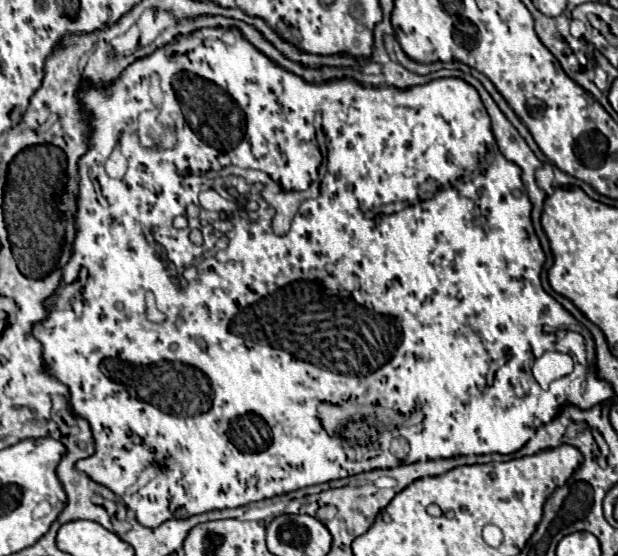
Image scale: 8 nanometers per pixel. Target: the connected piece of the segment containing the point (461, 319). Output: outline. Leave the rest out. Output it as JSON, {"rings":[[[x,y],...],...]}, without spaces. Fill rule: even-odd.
{"rings":[[[202,28],[202,30],[192,32],[192,34],[186,36],[186,38],[180,38],[180,40],[176,40],[176,42],[172,42],[172,44],[168,44],[168,46],[156,50],[152,56],[146,56],[146,58],[134,62],[130,68],[126,68],[126,70],[122,72],[120,80],[116,80],[108,90],[90,88],[90,90],[86,90],[86,92],[80,92],[80,100],[82,100],[84,108],[92,112],[92,118],[90,118],[90,122],[92,122],[92,134],[90,134],[90,150],[86,152],[86,156],[80,158],[80,198],[78,198],[78,212],[76,212],[78,236],[76,236],[76,242],[74,242],[74,256],[72,256],[72,260],[68,262],[68,266],[64,268],[64,284],[66,284],[66,286],[72,286],[72,284],[76,284],[82,276],[86,276],[86,280],[84,280],[86,284],[84,284],[82,290],[78,290],[78,292],[74,294],[72,302],[66,304],[64,308],[48,308],[48,320],[36,324],[36,326],[32,328],[32,334],[34,334],[34,338],[40,340],[42,346],[44,346],[44,362],[46,362],[48,372],[50,372],[54,378],[58,378],[62,384],[66,384],[66,386],[70,388],[70,392],[72,392],[72,400],[70,400],[70,402],[72,402],[74,414],[86,418],[86,420],[90,422],[90,426],[92,426],[92,434],[94,434],[94,442],[96,442],[96,452],[94,452],[90,458],[86,458],[86,460],[78,460],[78,462],[76,462],[76,468],[78,468],[80,472],[88,474],[94,482],[98,482],[98,484],[110,488],[116,496],[120,496],[120,498],[124,500],[124,504],[126,504],[130,510],[134,510],[134,514],[136,514],[136,518],[138,518],[138,522],[140,522],[142,526],[158,528],[164,520],[172,520],[172,518],[182,520],[182,518],[196,516],[196,514],[204,514],[204,512],[212,512],[212,510],[240,508],[240,506],[246,506],[246,504],[250,504],[250,502],[258,502],[258,500],[264,500],[264,498],[274,498],[274,496],[280,496],[280,494],[294,492],[294,490],[298,490],[298,488],[306,488],[306,486],[314,486],[314,484],[322,484],[322,482],[330,482],[330,480],[338,480],[338,478],[346,478],[346,476],[356,476],[356,474],[372,472],[372,470],[380,470],[380,468],[384,470],[384,468],[396,468],[396,466],[400,466],[400,464],[414,464],[414,462],[420,462],[420,460],[446,460],[446,458],[456,458],[456,456],[492,454],[492,452],[514,454],[514,452],[518,452],[518,450],[536,434],[536,424],[548,424],[548,422],[552,422],[552,418],[556,418],[556,416],[562,412],[564,406],[572,404],[572,406],[578,406],[578,408],[582,408],[582,410],[588,410],[588,408],[596,406],[596,400],[594,400],[594,398],[592,398],[592,400],[586,400],[586,392],[584,392],[584,384],[582,384],[584,378],[586,378],[586,372],[588,372],[588,366],[590,366],[590,364],[588,364],[588,358],[586,358],[586,342],[584,342],[584,338],[580,336],[580,332],[572,330],[572,328],[578,326],[578,322],[576,322],[576,318],[574,318],[570,312],[564,312],[564,308],[562,308],[550,294],[546,294],[546,292],[542,290],[542,284],[540,284],[540,270],[542,270],[546,258],[544,258],[540,240],[538,240],[538,236],[536,236],[536,232],[534,232],[534,228],[532,228],[532,220],[530,220],[532,202],[530,202],[530,198],[528,198],[528,194],[526,194],[526,188],[524,188],[524,182],[522,182],[522,172],[520,172],[520,168],[518,168],[514,162],[506,160],[506,158],[502,156],[502,152],[498,150],[496,140],[494,140],[494,134],[492,134],[492,130],[490,130],[490,118],[488,118],[488,114],[486,114],[486,108],[484,108],[484,104],[482,104],[478,92],[476,92],[470,84],[466,84],[466,82],[462,82],[462,80],[456,80],[456,78],[438,78],[438,80],[432,80],[430,84],[414,86],[414,88],[410,88],[410,90],[398,90],[398,88],[366,88],[366,86],[360,86],[360,84],[356,84],[356,82],[352,82],[352,80],[336,80],[336,82],[330,82],[330,84],[320,84],[320,86],[316,86],[316,84],[307,83],[302,78],[294,76],[294,74],[288,74],[286,70],[278,68],[278,66],[276,66],[274,62],[270,62],[264,54],[260,54],[254,46],[250,46],[238,32],[234,32],[234,30],[232,30],[232,32],[230,32],[230,30],[224,30],[224,32],[222,32],[220,28]],[[144,110],[158,110],[158,120],[164,124],[164,128],[174,130],[174,134],[176,134],[176,144],[174,144],[172,150],[154,150],[154,148],[146,148],[146,146],[140,144],[140,140],[138,140],[138,116],[140,116]],[[114,150],[118,150],[118,152],[120,152],[122,156],[126,156],[126,160],[128,160],[128,170],[126,170],[126,174],[124,174],[122,180],[110,178],[110,176],[106,174],[106,170],[104,170],[104,164],[106,164],[106,160],[110,158],[110,154],[112,154]],[[230,164],[232,164],[232,166],[238,166],[238,168],[262,170],[262,172],[266,172],[274,182],[278,182],[280,186],[284,186],[286,190],[292,190],[292,192],[308,190],[316,180],[320,180],[320,196],[302,202],[302,206],[296,210],[296,216],[294,216],[294,220],[292,220],[292,228],[290,228],[290,232],[288,232],[286,236],[274,236],[272,226],[270,226],[270,222],[272,222],[272,208],[264,204],[264,206],[260,206],[260,210],[258,210],[256,214],[248,214],[248,212],[244,210],[244,212],[240,214],[240,220],[238,220],[238,214],[232,214],[232,216],[230,216],[230,222],[232,222],[234,228],[232,228],[232,232],[228,232],[230,242],[228,242],[228,246],[226,246],[224,250],[212,250],[212,248],[214,248],[214,242],[212,242],[212,240],[210,240],[210,242],[206,240],[204,246],[196,246],[196,244],[192,244],[192,242],[188,240],[188,232],[186,232],[186,230],[184,230],[182,234],[178,234],[178,230],[172,226],[172,220],[174,220],[176,216],[180,216],[180,214],[182,214],[182,216],[186,214],[186,206],[198,198],[198,192],[200,192],[202,182],[204,182],[206,178],[208,178],[208,180],[216,178],[216,174],[218,174],[220,170],[228,168]],[[322,288],[334,288],[334,292],[330,294],[332,298],[324,296]],[[146,292],[154,292],[158,310],[168,316],[168,320],[166,320],[164,324],[154,324],[154,322],[150,322],[150,320],[146,318],[146,302],[144,302],[144,294],[146,294]],[[350,296],[352,296],[352,300],[354,300],[356,304],[366,306],[370,312],[376,312],[378,316],[382,316],[380,322],[378,322],[378,324],[380,324],[380,326],[378,326],[378,328],[380,328],[380,334],[374,332],[374,342],[376,342],[376,336],[378,336],[378,342],[374,344],[374,352],[372,352],[372,354],[374,354],[374,360],[372,360],[370,364],[362,366],[362,368],[350,370],[352,374],[332,372],[332,370],[320,368],[320,366],[316,366],[316,364],[298,360],[298,358],[296,358],[296,304],[304,304],[304,300],[340,300],[340,298],[342,298],[342,300],[350,300]],[[546,332],[548,332],[548,350],[562,350],[562,348],[564,348],[564,352],[570,352],[570,346],[576,346],[576,372],[572,372],[568,378],[558,380],[558,382],[552,386],[552,390],[542,392],[540,386],[538,386],[538,382],[534,380],[530,368],[532,368],[532,362],[534,362],[540,354],[546,352]],[[330,400],[340,400],[342,406],[354,406],[354,404],[358,404],[358,406],[374,406],[374,408],[376,408],[376,406],[382,406],[382,408],[390,408],[392,414],[398,414],[398,418],[396,418],[396,422],[394,422],[398,434],[404,436],[404,438],[410,442],[410,452],[408,452],[408,456],[406,456],[402,462],[398,462],[398,458],[392,456],[390,450],[370,450],[370,452],[374,452],[372,456],[366,456],[366,452],[362,452],[362,450],[354,450],[354,454],[348,454],[348,452],[342,448],[342,440],[340,440],[340,438],[334,438],[334,436],[330,436],[330,434],[326,434],[326,430],[324,430],[324,426],[322,426],[322,422],[320,422],[320,418],[318,418],[318,404],[330,402]]]}

